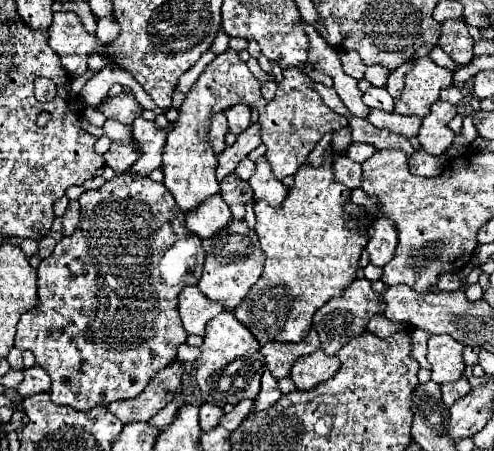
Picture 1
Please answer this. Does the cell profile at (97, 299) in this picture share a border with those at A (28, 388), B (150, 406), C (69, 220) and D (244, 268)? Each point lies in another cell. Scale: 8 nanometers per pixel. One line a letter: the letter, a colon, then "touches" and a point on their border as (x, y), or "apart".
A: touches (47, 374)
B: touches (144, 388)
C: touches (79, 221)
D: touches (204, 261)

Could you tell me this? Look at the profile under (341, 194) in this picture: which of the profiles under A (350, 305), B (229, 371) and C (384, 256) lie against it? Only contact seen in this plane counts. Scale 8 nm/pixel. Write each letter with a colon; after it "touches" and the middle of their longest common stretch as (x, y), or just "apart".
A: touches (330, 299)
B: touches (247, 328)
C: touches (368, 234)

